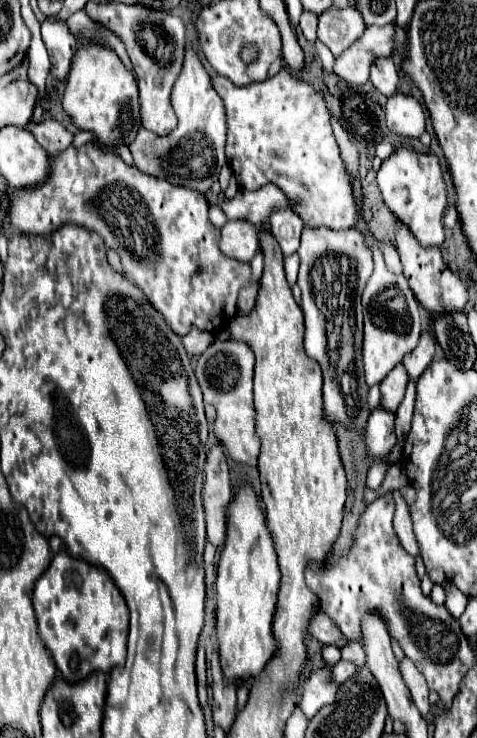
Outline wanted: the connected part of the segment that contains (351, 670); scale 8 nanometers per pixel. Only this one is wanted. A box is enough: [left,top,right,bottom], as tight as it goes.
[326,660,356,684]

